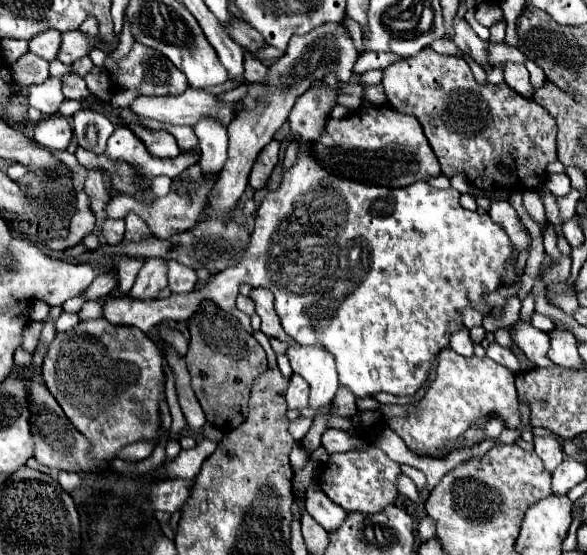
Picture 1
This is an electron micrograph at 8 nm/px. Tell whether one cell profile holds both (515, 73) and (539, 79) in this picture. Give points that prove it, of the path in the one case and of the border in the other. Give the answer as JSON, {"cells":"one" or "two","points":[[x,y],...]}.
{"cells":"two","points":[[524,64],[525,68],[527,68],[527,70],[529,71],[530,83],[533,88]]}

